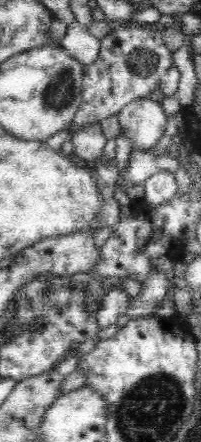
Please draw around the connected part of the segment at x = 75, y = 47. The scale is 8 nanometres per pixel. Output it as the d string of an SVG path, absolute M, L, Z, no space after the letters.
M76 21L67 25L66 34L62 39L62 48L70 56L84 64L84 69L98 57L101 40L92 36L81 23Z

